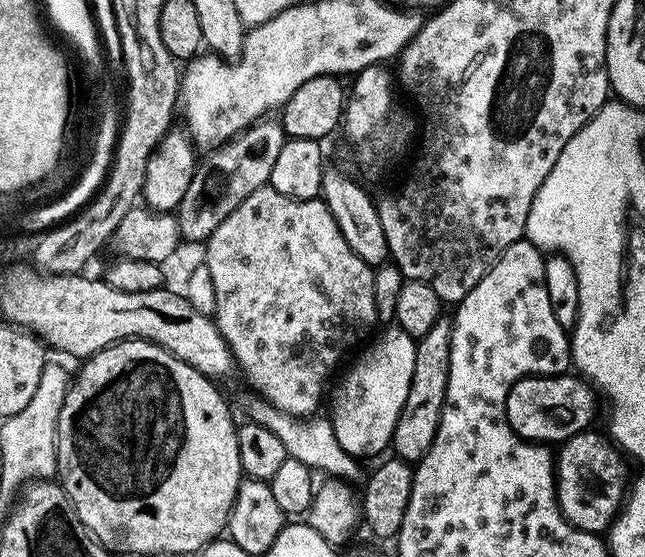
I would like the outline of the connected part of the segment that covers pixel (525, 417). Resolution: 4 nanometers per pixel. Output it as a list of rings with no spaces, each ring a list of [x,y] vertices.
[[[576,374],[558,376],[523,376],[508,391],[506,418],[523,440],[559,445],[574,434],[585,431],[596,408],[597,393],[589,381]]]

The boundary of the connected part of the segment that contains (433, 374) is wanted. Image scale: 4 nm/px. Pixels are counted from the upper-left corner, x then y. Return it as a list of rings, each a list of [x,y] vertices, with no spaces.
[[[441,318],[430,328],[429,333],[416,340],[410,394],[406,394],[402,414],[398,414],[398,422],[394,426],[390,445],[391,451],[396,451],[393,453],[401,460],[419,462],[430,450],[434,442],[434,434],[438,434],[438,422],[442,418],[442,410],[446,402],[446,386],[450,378],[451,342],[452,322],[448,318]]]

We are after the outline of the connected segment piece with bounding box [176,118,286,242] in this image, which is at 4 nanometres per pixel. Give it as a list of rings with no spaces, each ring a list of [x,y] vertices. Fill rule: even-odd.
[[[265,118],[256,121],[251,128],[241,132],[239,136],[229,140],[222,148],[215,149],[208,161],[197,167],[196,174],[186,190],[186,195],[179,204],[176,217],[180,235],[185,241],[207,241],[214,232],[254,192],[268,184],[270,171],[274,170],[274,161],[278,159],[278,153],[282,150],[286,137],[284,128],[279,119]]]

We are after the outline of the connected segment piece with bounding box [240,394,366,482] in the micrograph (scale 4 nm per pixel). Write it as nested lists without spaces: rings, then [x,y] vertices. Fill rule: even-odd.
[[[248,394],[248,397],[241,402],[240,412],[247,423],[266,426],[270,434],[278,434],[278,438],[282,438],[282,446],[286,446],[289,457],[302,462],[317,473],[328,472],[324,474],[347,482],[355,482],[354,480],[360,482],[365,479],[366,468],[364,472],[363,466],[360,465],[363,463],[346,450],[342,450],[338,438],[334,438],[331,419],[324,417],[323,420],[323,415],[320,414],[308,419],[293,418],[290,414],[278,410],[269,400],[264,400],[255,394]]]

